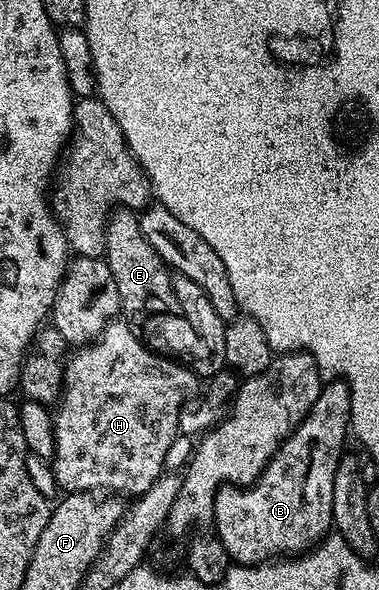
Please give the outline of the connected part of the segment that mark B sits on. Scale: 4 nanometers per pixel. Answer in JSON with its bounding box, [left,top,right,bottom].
[211,377,351,567]

